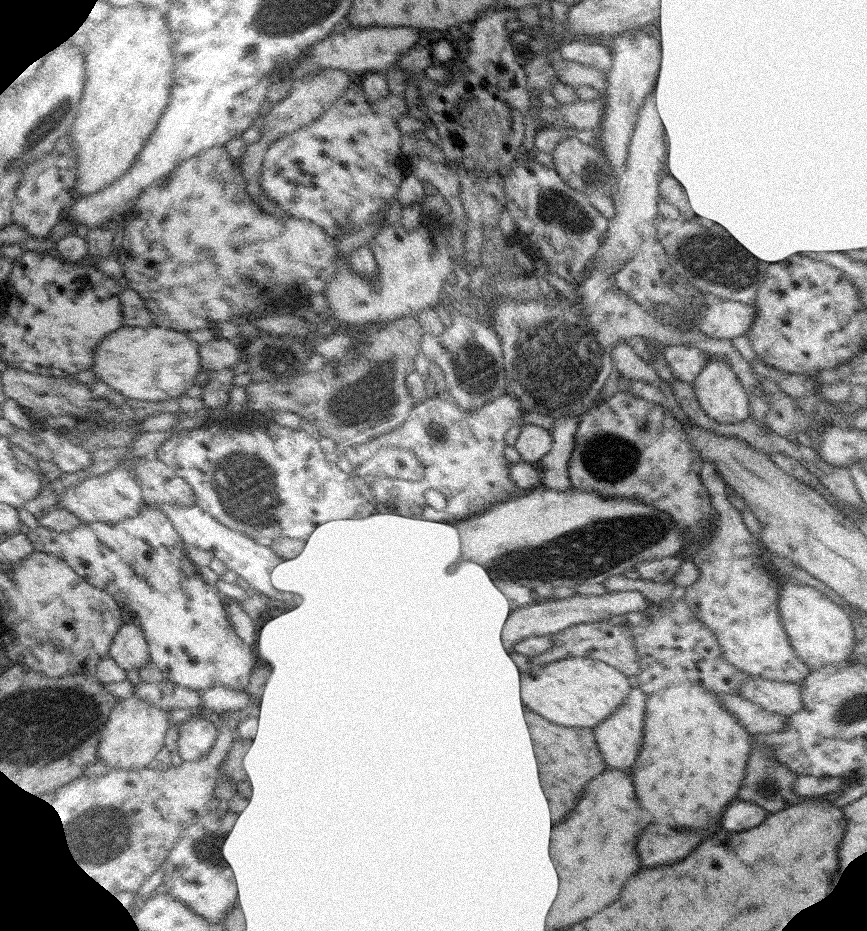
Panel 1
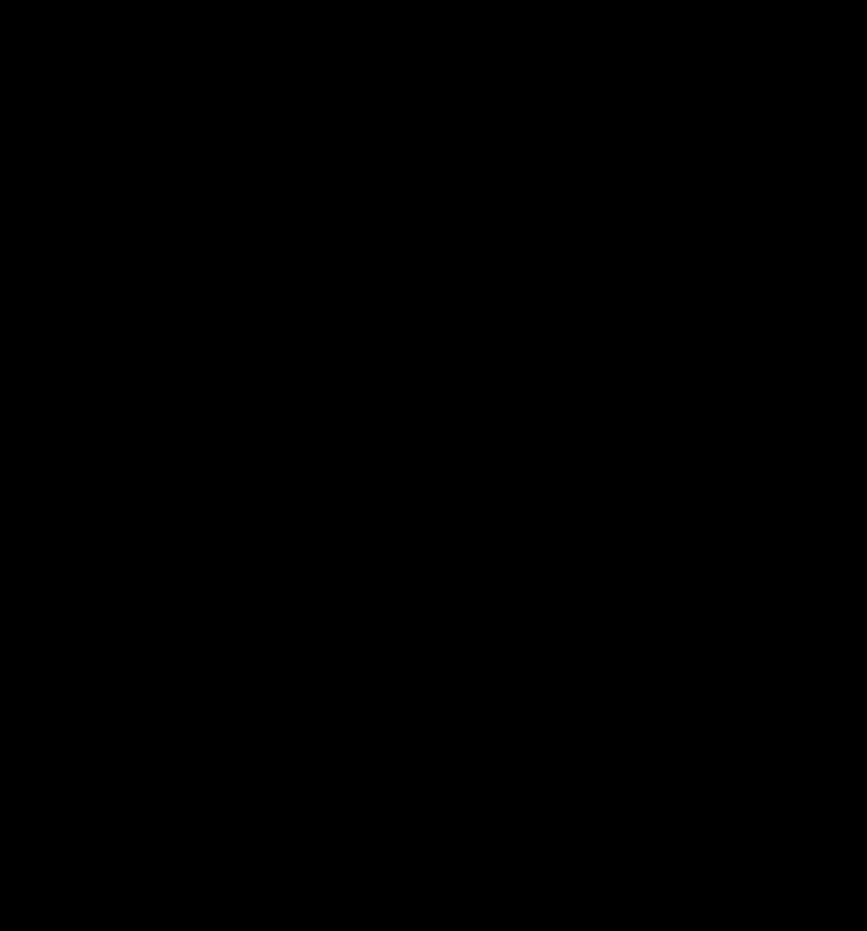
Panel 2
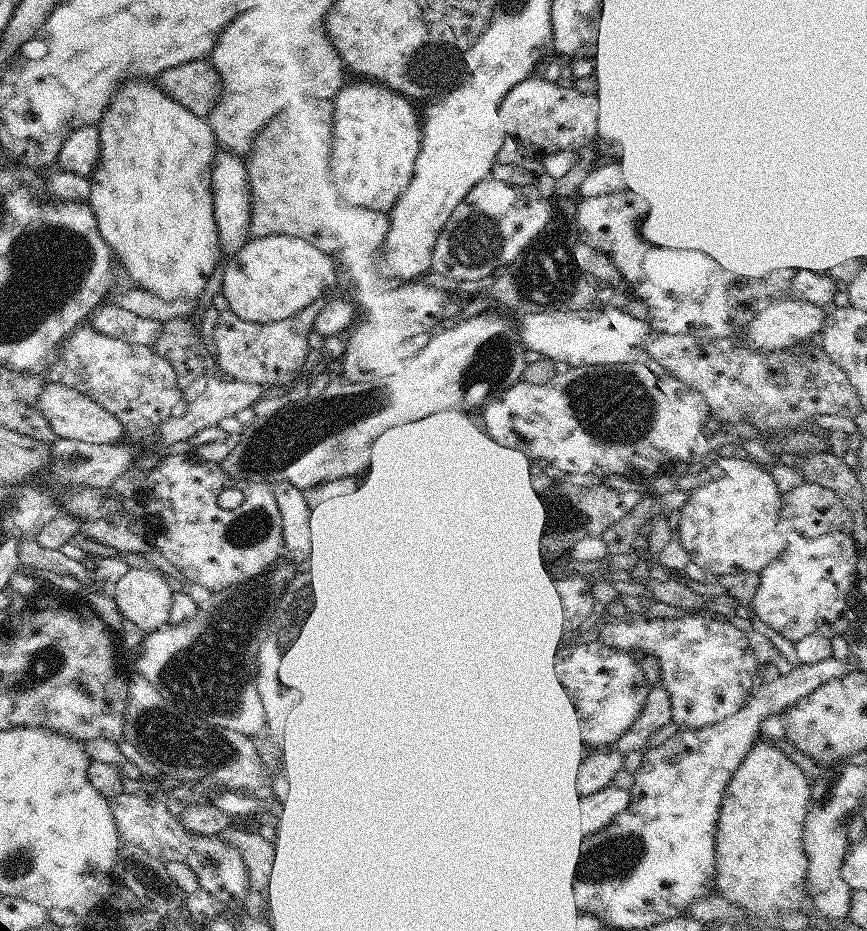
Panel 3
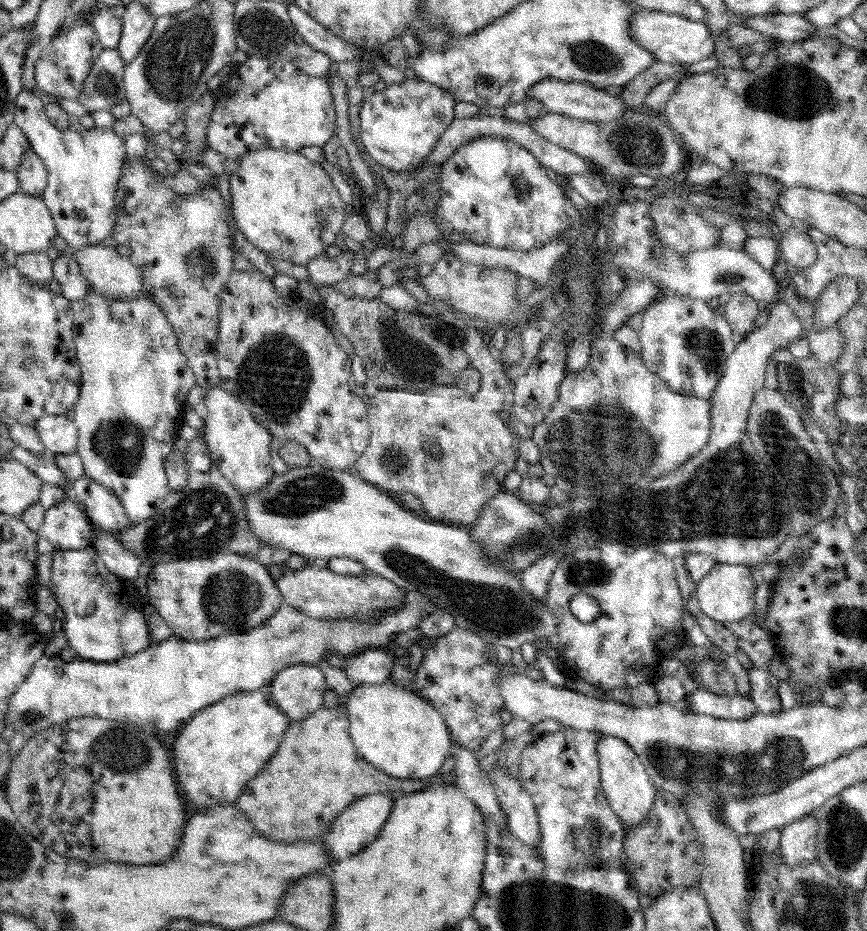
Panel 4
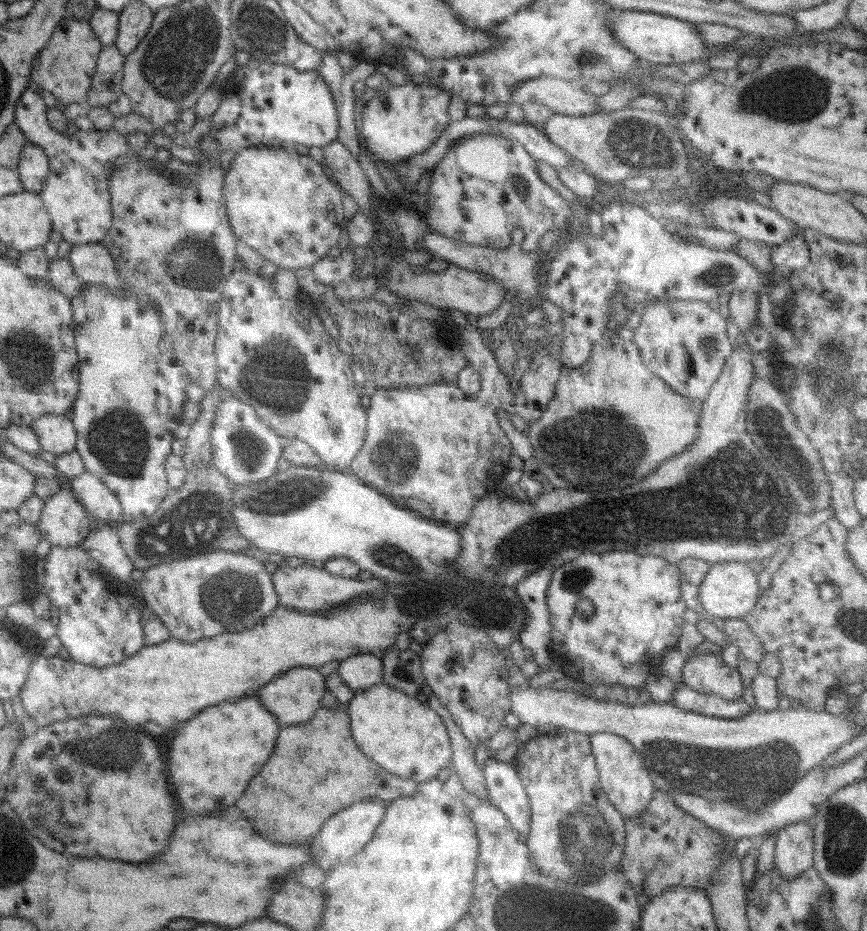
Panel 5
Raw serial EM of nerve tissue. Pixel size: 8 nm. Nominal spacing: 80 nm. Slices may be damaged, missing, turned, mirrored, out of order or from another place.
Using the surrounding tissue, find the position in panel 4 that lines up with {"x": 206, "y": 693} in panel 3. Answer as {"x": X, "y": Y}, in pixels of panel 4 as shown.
{"x": 746, "y": 490}

